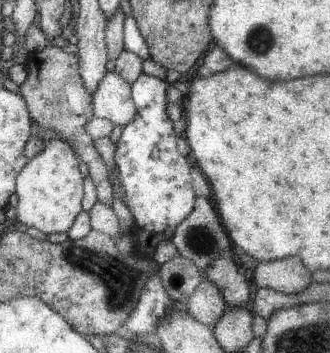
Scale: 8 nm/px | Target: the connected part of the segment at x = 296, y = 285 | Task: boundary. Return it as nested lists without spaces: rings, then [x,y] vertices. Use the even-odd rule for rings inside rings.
[[[284,257],[275,261],[259,261],[253,280],[257,287],[292,294],[302,292],[312,277],[297,258]]]

